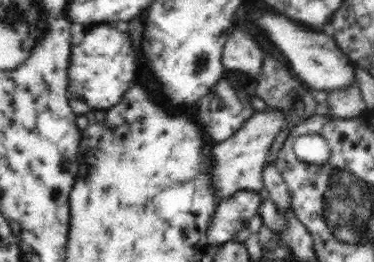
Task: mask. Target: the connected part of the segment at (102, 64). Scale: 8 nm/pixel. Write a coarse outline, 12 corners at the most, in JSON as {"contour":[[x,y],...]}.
{"contour":[[109,26],[83,36],[69,92],[97,110],[121,102],[137,70],[129,36]]}

